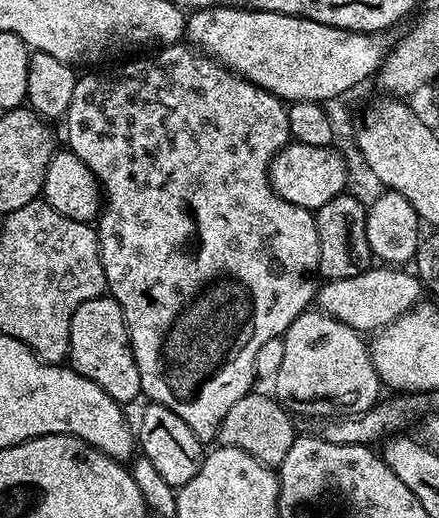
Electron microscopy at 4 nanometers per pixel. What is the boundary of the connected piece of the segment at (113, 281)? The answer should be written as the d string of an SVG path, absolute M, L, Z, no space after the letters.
M166 44L159 50L162 51L151 58L138 58L115 70L102 70L99 74L86 72L79 77L64 119L65 145L98 177L104 191L104 205L96 219L100 260L104 264L109 297L115 298L124 312L136 368L140 372L142 394L150 397L151 403L176 412L202 443L210 444L217 439L228 408L251 393L253 386L250 385L256 382L256 352L260 352L266 341L283 337L292 320L315 301L320 285L320 240L313 213L280 196L270 183L270 162L291 141L287 103L193 45Z

